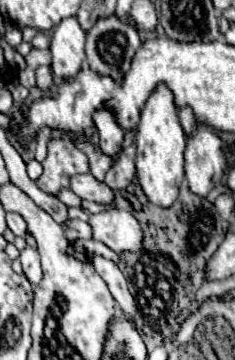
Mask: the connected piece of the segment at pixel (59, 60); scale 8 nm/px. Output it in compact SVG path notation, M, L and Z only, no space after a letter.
M75 17L61 21L53 29L49 49L53 53L51 69L57 79L71 79L79 73L85 59L85 31Z

